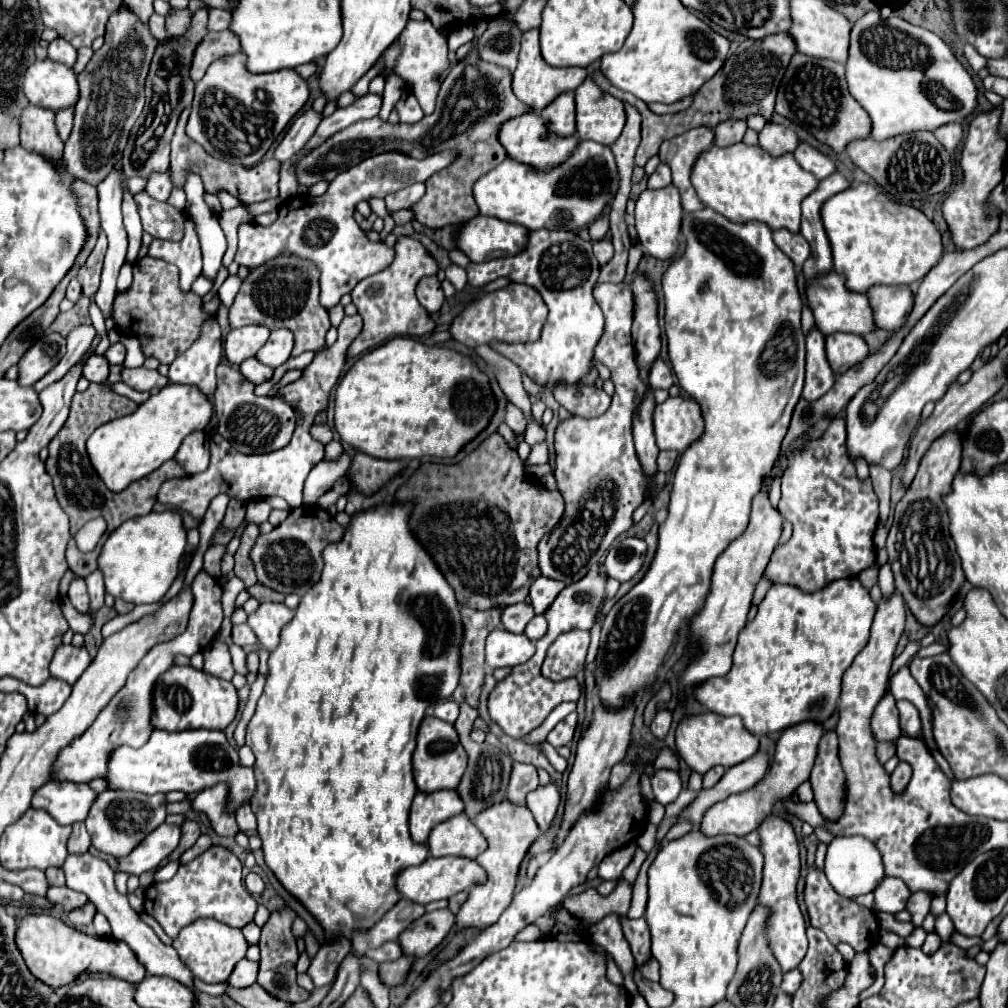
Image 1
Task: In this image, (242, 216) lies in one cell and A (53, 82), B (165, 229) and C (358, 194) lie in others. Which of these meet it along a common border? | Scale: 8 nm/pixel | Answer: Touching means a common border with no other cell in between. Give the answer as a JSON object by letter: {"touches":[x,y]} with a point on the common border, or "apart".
{"A":"apart","B":"apart","C":{"touches":[237,238]}}

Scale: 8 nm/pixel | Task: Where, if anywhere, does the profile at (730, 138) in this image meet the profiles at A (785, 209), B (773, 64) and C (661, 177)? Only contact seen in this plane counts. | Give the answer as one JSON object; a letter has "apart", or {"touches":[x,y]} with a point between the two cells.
{"A":{"touches":[726,146]},"B":{"touches":[729,121]},"C":"apart"}

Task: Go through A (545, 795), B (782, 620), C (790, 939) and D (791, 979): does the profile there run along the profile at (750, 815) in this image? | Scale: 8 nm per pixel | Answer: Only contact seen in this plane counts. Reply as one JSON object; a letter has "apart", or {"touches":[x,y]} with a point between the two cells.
{"A":"apart","B":{"touches":[801,722]},"C":{"touches":[763,821]},"D":"apart"}

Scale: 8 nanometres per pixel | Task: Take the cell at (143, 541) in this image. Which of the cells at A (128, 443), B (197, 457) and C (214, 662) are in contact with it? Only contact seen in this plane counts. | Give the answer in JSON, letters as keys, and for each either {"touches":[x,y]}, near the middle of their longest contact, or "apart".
{"A":"apart","B":"apart","C":"apart"}

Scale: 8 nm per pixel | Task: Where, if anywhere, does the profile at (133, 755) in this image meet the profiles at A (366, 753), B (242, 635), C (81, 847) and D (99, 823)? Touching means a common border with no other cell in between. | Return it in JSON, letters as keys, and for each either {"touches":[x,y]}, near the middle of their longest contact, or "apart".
{"A":{"touches":[255,784]},"B":"apart","C":"apart","D":{"touches":[136,791]}}

